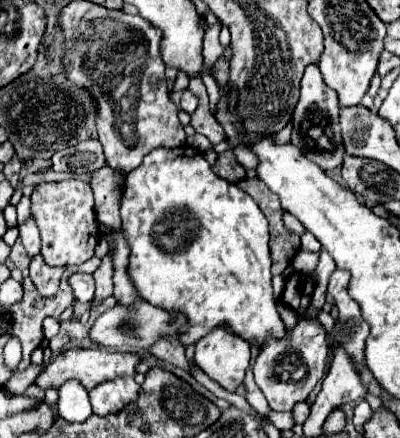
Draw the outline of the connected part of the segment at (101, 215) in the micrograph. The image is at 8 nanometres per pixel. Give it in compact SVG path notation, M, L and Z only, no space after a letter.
M101 167L93 173L91 189L95 195L95 213L103 225L111 227L111 237L117 235L115 229L121 227L119 217L119 199L121 199L121 183L125 175L121 171L111 171L111 167Z

